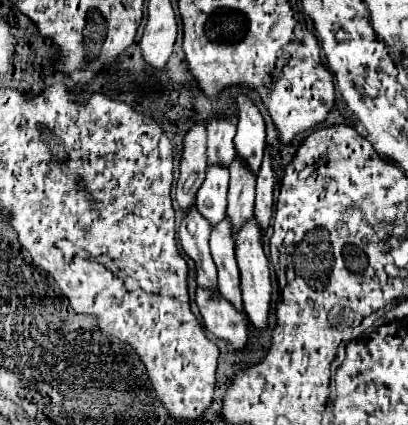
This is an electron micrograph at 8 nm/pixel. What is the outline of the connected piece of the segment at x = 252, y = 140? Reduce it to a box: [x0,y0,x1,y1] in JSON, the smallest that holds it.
[234,94,266,172]

